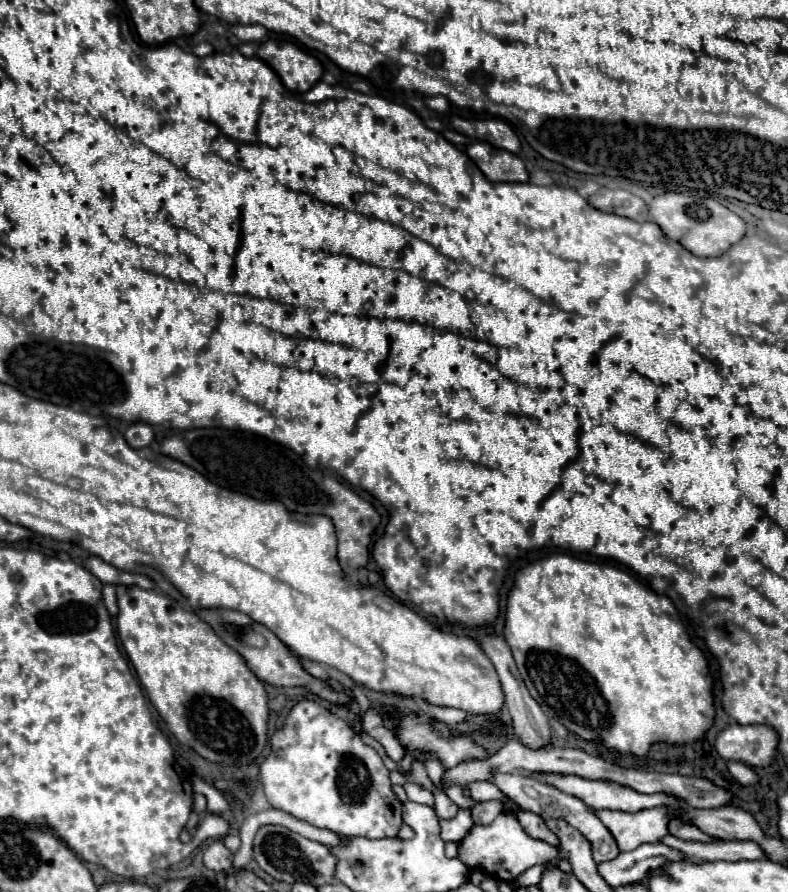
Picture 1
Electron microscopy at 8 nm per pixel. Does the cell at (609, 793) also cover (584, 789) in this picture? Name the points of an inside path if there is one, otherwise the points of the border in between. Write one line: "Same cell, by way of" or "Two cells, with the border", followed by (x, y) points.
Same cell, by way of (586, 789)

